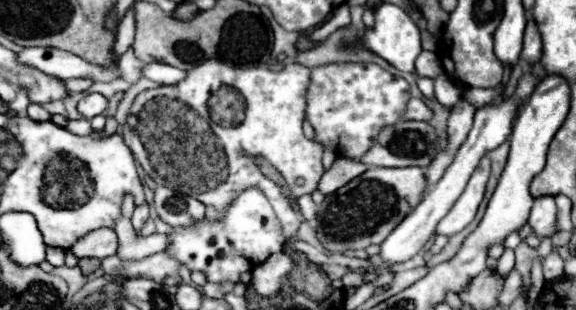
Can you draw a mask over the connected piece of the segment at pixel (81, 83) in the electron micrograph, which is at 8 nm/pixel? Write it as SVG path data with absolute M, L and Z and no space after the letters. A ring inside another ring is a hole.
M74 78L74 80L66 80L64 82L68 94L78 94L78 92L86 92L92 86L92 80L86 78Z

